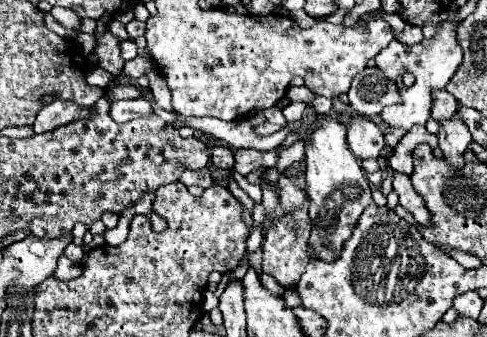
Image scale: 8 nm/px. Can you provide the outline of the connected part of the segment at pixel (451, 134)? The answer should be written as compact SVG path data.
M454 113L450 119L440 121L438 129L438 147L444 151L446 161L454 167L462 169L464 165L464 151L470 143L470 131L466 123L460 119L458 113Z

